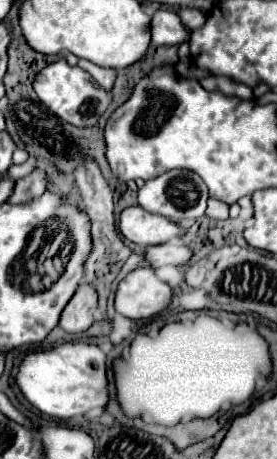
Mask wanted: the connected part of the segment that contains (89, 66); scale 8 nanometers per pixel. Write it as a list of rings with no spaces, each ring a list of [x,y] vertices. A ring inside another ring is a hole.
[[[79,59],[79,67],[83,67],[93,77],[95,83],[99,83],[99,85],[103,85],[107,89],[113,87],[113,79],[115,79],[115,71],[113,69],[99,67],[99,65],[95,65],[95,63],[87,61],[87,59]]]

